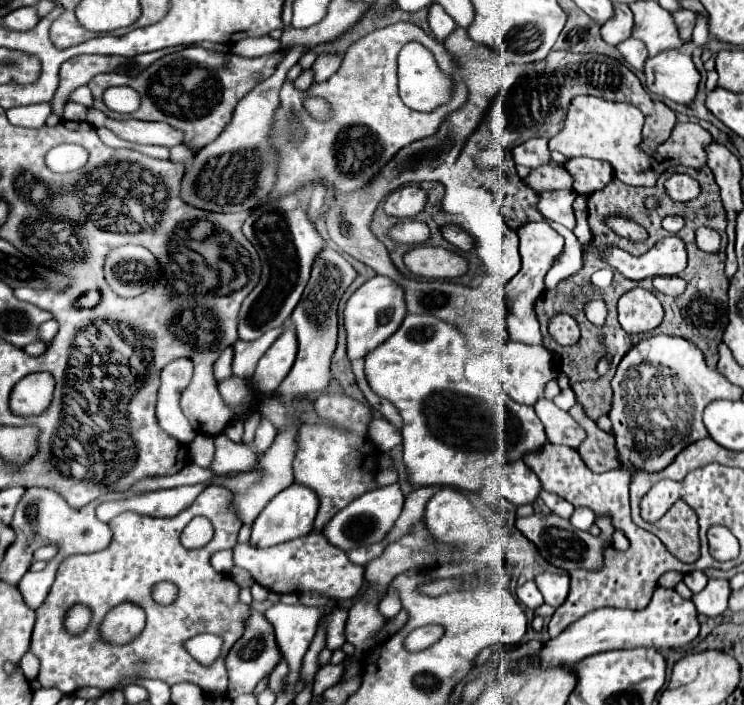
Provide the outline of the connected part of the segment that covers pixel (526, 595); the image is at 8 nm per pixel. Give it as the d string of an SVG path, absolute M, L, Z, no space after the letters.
M527 581L521 587L517 587L517 599L519 599L519 603L523 603L531 611L535 611L537 607L543 605L543 595L539 593L539 589L533 581Z

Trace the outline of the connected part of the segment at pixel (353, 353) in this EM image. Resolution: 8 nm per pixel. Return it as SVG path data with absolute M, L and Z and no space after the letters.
M375 275L369 281L365 281L349 297L343 311L343 323L347 333L347 357L349 359L365 357L369 351L373 351L375 345L381 345L387 337L391 337L399 329L405 315L407 311L403 303L403 289L397 283L381 275Z

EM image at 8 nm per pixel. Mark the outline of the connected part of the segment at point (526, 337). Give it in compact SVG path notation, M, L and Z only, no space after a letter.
M531 221L519 227L519 253L521 253L521 271L505 285L505 299L507 299L507 329L511 339L521 343L541 343L539 321L533 311L533 303L543 291L543 277L549 271L549 265L557 253L563 251L563 237L551 229L545 221Z

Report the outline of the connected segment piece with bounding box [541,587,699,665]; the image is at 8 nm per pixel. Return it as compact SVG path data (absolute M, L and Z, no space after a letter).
M657 587L651 603L641 611L623 609L595 609L583 615L579 621L571 623L567 631L559 637L549 639L541 651L545 663L573 665L589 655L611 651L611 649L631 649L631 647L655 647L655 649L679 649L689 645L699 635L699 621L695 605L675 589Z

